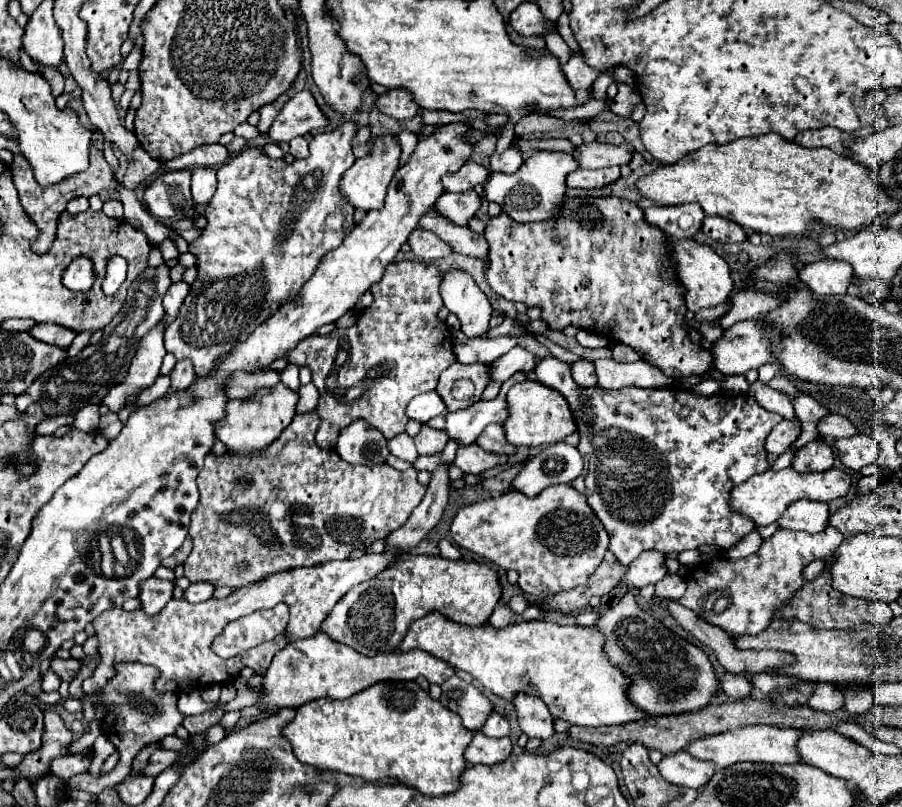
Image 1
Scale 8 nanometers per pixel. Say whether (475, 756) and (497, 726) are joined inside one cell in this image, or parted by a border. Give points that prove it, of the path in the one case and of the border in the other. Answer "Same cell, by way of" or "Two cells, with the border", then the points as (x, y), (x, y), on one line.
Two cells, with the border (482, 730), (488, 737), (491, 738), (504, 738), (509, 736)

